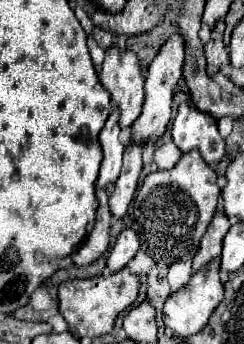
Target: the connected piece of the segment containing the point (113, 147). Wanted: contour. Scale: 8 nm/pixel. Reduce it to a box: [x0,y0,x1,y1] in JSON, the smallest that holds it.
[96,111,124,189]

